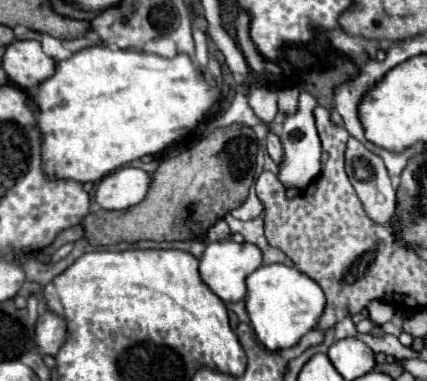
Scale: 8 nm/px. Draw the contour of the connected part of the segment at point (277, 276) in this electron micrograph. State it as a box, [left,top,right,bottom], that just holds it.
[246,265,326,349]

